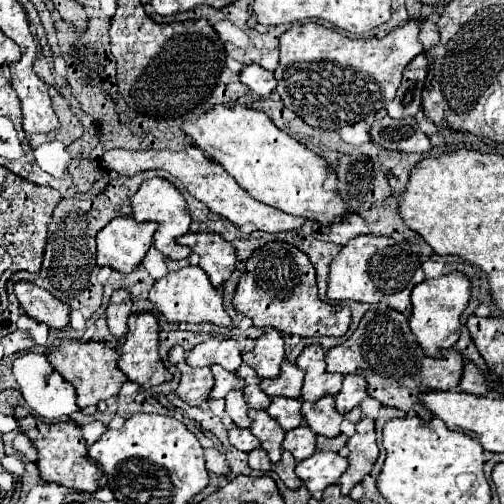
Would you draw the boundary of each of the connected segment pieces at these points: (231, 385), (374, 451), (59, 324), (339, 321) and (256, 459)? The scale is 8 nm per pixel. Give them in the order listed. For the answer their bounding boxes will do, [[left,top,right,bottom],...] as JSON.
[[211,366,243,398],[341,418,379,494],[15,282,69,330],[233,242,351,336],[249,448,269,470]]

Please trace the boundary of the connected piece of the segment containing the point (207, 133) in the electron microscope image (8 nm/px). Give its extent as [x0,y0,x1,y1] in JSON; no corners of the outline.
[181,104,349,224]

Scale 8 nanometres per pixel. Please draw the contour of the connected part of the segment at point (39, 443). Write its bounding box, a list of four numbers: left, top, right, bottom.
[15,408,101,494]

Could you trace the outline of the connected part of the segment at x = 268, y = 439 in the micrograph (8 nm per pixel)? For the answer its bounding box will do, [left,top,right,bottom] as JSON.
[249,410,285,462]

